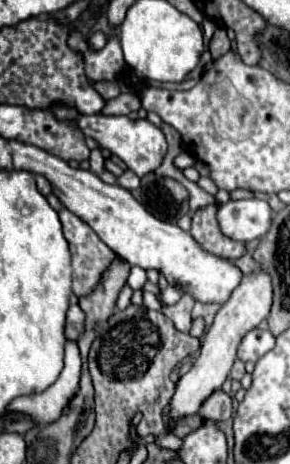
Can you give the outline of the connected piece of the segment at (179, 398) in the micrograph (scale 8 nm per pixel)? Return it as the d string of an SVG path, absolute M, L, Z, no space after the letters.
M257 270L249 276L243 276L243 282L235 288L231 298L221 306L221 310L215 316L215 322L207 330L203 344L201 344L201 352L199 352L193 368L177 382L175 394L171 398L171 424L185 414L197 414L203 400L209 398L217 388L223 386L223 382L227 380L229 370L237 358L237 348L239 348L243 336L247 332L251 332L251 328L257 328L259 322L269 316L271 300L273 300L273 290L271 290L269 274Z

